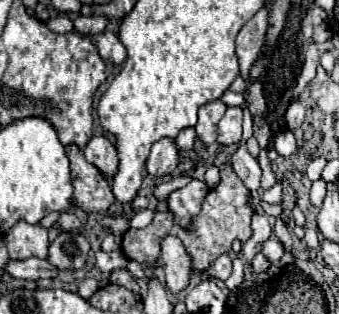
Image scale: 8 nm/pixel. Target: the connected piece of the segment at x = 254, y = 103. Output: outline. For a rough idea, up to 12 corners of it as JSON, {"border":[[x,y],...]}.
{"border":[[252,82],[248,108],[252,116],[266,112],[266,100],[262,96],[262,84]]}

